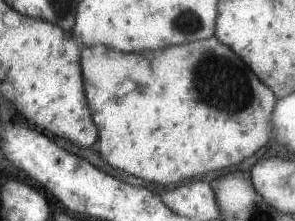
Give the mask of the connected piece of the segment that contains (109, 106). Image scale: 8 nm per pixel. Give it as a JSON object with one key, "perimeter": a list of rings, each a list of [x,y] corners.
{"perimeter":[[[215,35],[212,39],[194,41],[190,45],[176,45],[164,51],[154,51],[154,53],[118,53],[114,49],[104,47],[104,45],[82,46],[81,69],[84,74],[86,97],[90,97],[89,109],[94,109],[94,121],[98,121],[98,151],[100,157],[112,165],[114,169],[120,169],[128,175],[140,177],[150,183],[160,183],[160,185],[180,185],[186,179],[202,177],[208,173],[218,173],[224,169],[230,169],[244,159],[252,157],[262,145],[268,143],[270,139],[270,123],[273,123],[274,108],[277,105],[277,96],[268,85],[258,81],[258,77],[250,71],[250,67],[230,49],[224,45]]]}

